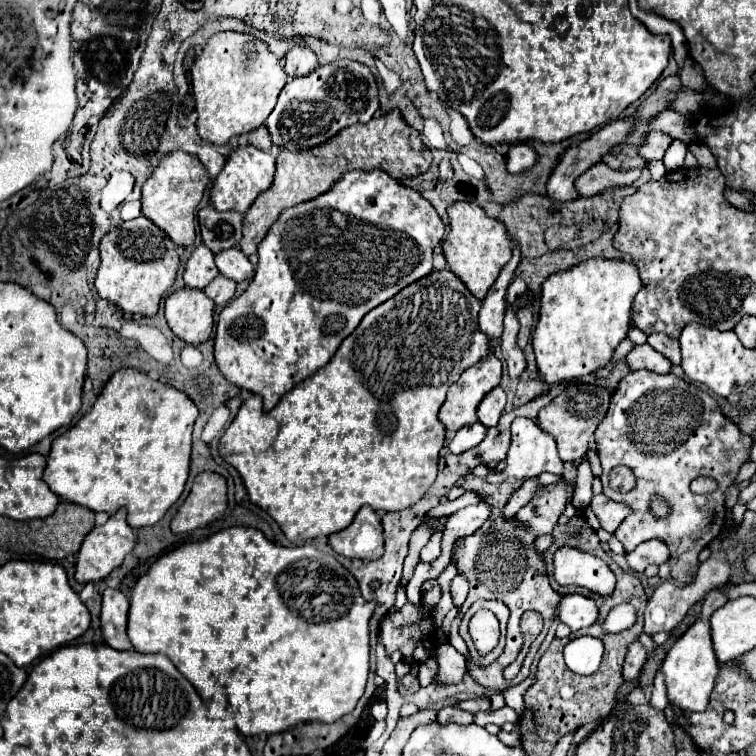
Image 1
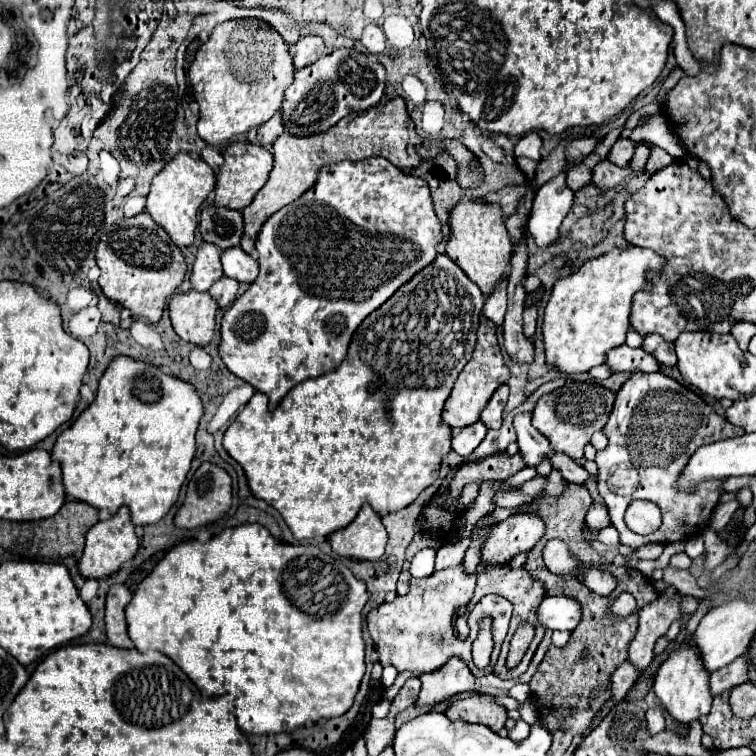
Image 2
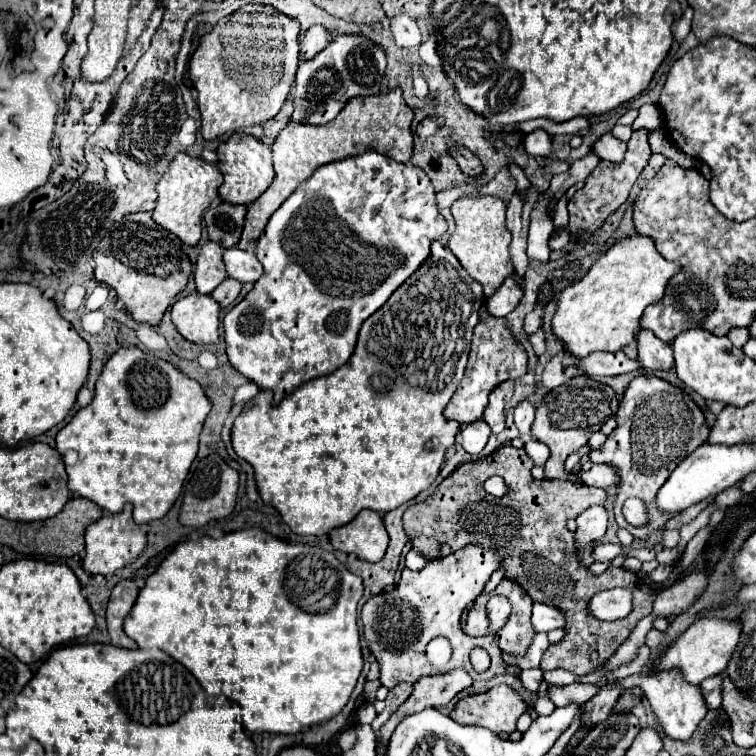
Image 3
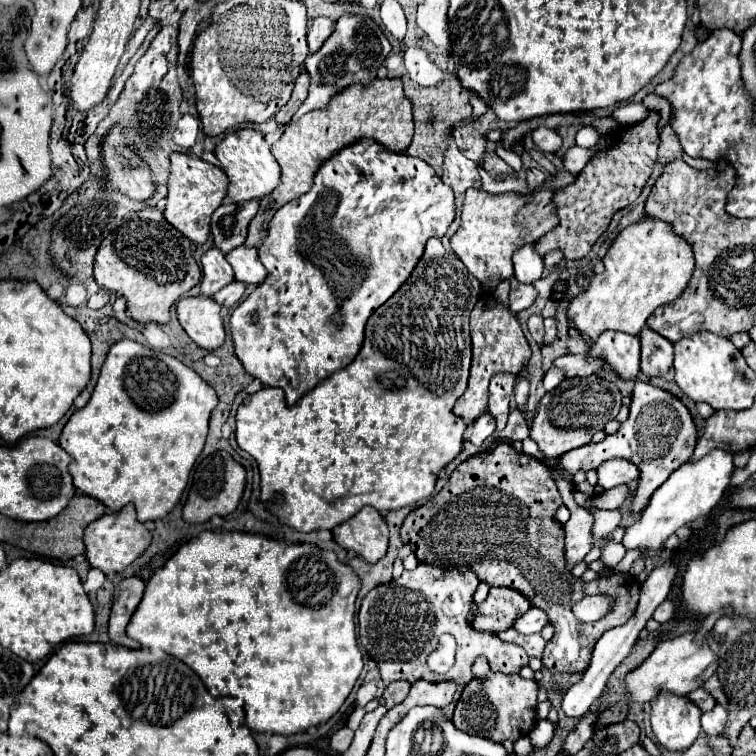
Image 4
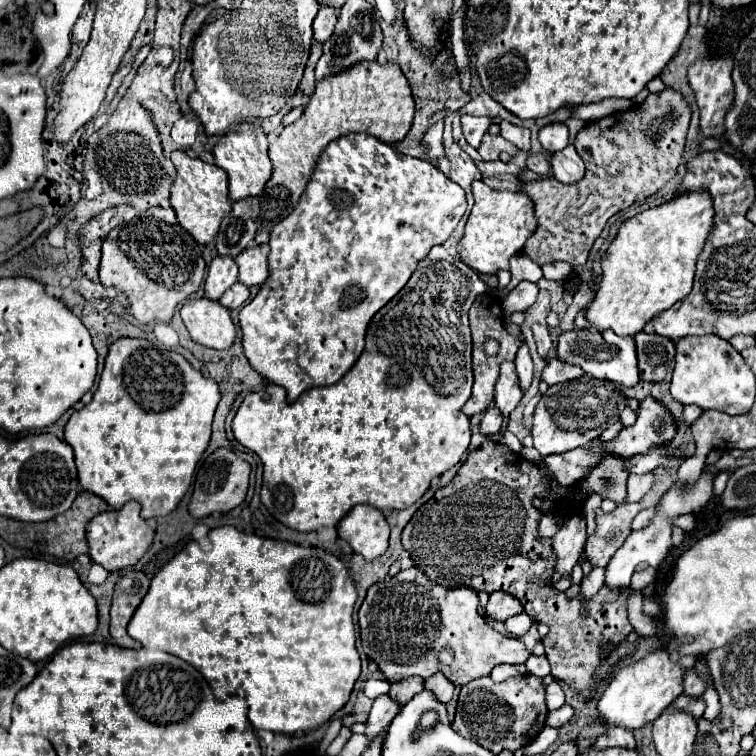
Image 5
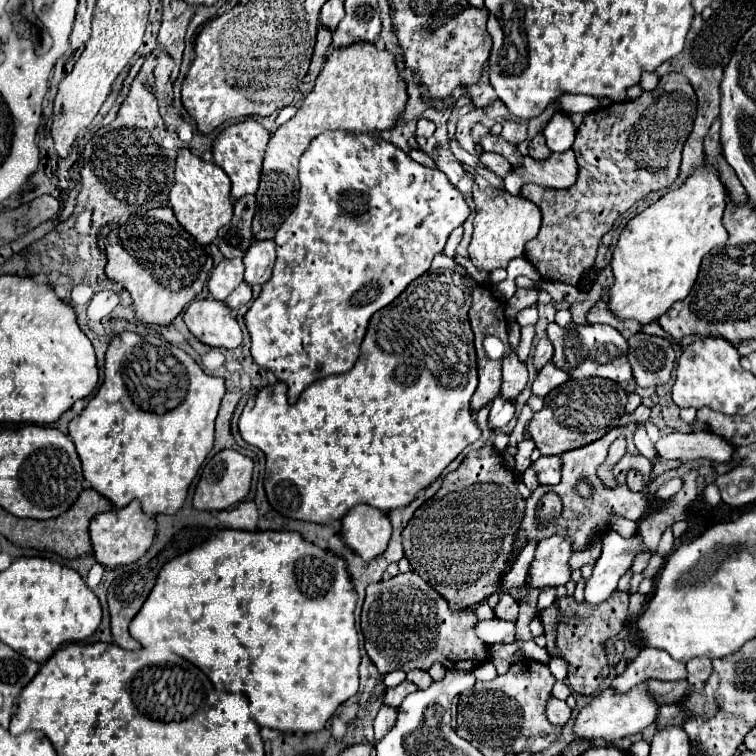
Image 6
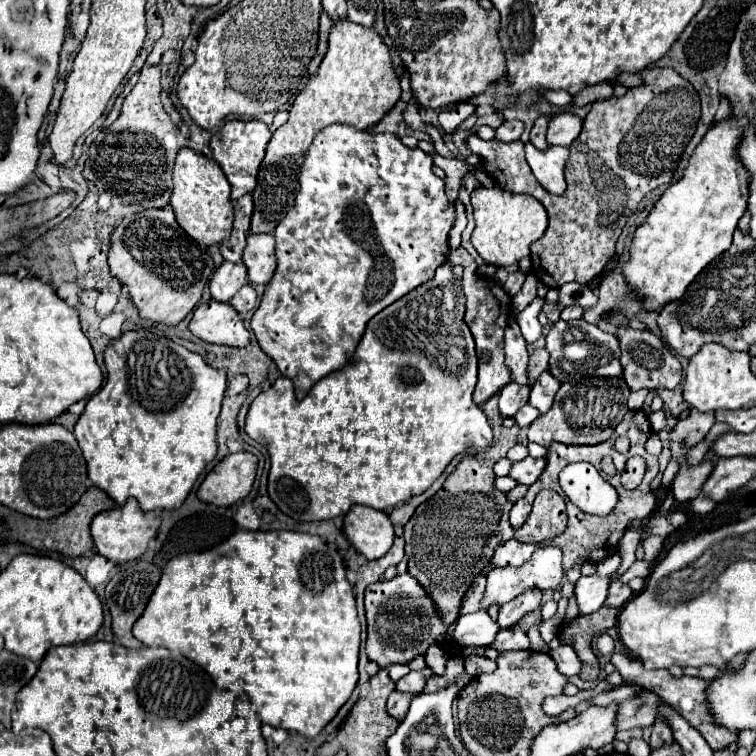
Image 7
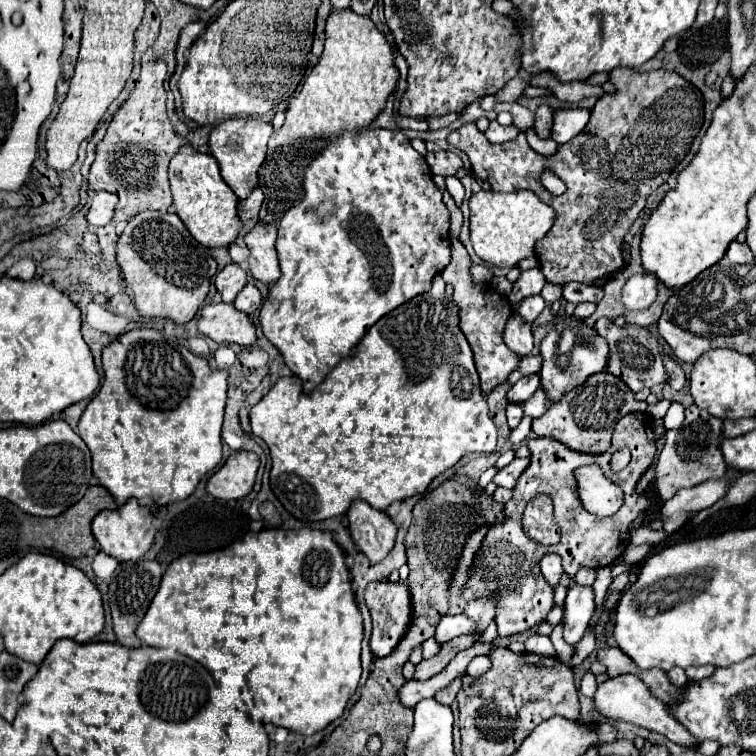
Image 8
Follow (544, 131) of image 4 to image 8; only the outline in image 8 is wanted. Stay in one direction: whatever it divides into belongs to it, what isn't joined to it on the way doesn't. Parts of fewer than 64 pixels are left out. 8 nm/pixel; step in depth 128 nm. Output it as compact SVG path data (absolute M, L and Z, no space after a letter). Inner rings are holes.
M568 108L554 112L554 124L550 138L558 144L566 144L574 136L578 136L590 120L590 112L584 108Z

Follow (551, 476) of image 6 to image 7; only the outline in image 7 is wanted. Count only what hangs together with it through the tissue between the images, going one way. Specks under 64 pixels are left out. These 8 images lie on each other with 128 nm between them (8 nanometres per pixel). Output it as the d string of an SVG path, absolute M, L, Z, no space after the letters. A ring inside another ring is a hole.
M524 458L522 462L514 462L512 470L510 470L510 478L518 480L520 484L534 484L540 474L544 472L544 466L546 466L546 460L544 458Z

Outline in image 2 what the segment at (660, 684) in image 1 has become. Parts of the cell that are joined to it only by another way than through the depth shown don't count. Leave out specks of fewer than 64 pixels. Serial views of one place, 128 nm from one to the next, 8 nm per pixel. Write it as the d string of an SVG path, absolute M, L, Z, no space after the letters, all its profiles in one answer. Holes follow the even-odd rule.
M660 706L648 708L648 710L646 710L646 720L648 720L648 730L650 730L650 734L658 734L658 732L664 730L664 726L666 726L666 716L664 716L664 710L662 710Z

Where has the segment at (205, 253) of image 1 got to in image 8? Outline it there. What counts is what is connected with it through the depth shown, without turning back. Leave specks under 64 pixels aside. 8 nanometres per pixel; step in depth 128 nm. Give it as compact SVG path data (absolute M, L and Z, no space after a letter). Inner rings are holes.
M228 264L224 266L214 280L214 286L218 290L218 294L222 296L222 302L232 304L234 298L238 296L238 292L246 286L246 270L238 264Z

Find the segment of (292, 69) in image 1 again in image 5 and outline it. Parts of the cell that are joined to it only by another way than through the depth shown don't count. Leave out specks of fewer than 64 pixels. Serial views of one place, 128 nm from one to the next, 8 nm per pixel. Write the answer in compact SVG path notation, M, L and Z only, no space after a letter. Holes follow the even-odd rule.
M320 6L318 14L314 18L314 24L312 24L314 40L316 42L326 42L332 36L334 26L336 26L336 10L330 8L330 6Z

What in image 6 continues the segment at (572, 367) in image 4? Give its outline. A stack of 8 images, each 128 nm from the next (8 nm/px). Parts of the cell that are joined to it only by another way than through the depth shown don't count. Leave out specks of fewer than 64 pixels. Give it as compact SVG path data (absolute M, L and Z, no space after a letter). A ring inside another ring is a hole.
M548 362L536 376L536 380L532 382L532 394L536 396L546 396L552 388L564 384L570 376L564 372L564 370L558 370L552 362Z

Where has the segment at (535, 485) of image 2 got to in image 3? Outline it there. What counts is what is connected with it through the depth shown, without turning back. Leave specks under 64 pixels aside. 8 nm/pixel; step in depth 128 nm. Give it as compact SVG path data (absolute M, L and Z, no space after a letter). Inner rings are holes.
M588 376L570 378L562 386L550 390L542 398L542 404L536 408L536 418L532 424L534 438L544 442L550 448L550 460L544 466L544 480L565 478L583 484L577 475L564 472L564 460L566 460L566 456L578 452L588 442L590 434L600 430L602 420L614 416L616 410L618 410L616 392L610 386L596 382ZM560 426L576 426L576 428L560 428ZM586 426L592 426L592 428L586 428ZM492 476L492 478L488 478L484 482L484 490L488 494L492 494L494 498L504 498L506 492L508 492L508 486L506 486L506 482L500 476Z

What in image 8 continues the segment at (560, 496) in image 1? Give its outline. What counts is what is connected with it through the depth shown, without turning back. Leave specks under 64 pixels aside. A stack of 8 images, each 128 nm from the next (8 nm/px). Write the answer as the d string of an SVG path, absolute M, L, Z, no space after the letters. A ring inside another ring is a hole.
M370 582L366 586L364 600L366 600L366 606L372 614L372 624L374 624L372 636L370 636L370 650L374 656L384 658L398 646L398 642L404 638L404 634L408 632L408 628L412 624L412 596L410 596L408 586L404 582L396 582L396 584Z

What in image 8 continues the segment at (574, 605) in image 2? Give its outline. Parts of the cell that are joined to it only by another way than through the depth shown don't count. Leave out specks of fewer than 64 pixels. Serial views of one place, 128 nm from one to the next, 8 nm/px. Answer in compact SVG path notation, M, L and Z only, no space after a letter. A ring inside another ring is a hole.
M456 614L456 616L444 616L436 628L436 642L444 644L456 636L464 636L464 634L482 634L478 630L478 626L466 616L466 614Z

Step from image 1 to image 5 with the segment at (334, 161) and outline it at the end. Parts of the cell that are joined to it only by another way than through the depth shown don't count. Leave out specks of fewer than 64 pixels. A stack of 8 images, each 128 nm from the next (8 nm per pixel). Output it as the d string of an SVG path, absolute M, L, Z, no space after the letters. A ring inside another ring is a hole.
M368 62L368 66L356 66L356 70L348 70L348 74L336 74L336 78L324 78L324 82L318 82L302 118L286 126L270 144L274 172L260 196L262 206L254 240L266 242L270 238L272 226L290 214L312 176L318 156L332 140L348 132L366 132L386 144L396 144L408 134L412 118L414 98L398 64L380 66L378 62Z

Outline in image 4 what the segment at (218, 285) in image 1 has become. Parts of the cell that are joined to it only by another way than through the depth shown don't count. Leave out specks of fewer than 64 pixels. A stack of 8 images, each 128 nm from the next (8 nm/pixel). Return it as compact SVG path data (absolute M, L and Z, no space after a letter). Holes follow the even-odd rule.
M230 282L230 284L226 284L222 290L218 290L212 298L220 304L220 306L228 306L228 308L232 308L232 306L236 306L240 300L242 300L242 296L244 296L244 288L246 288L246 284L244 282Z

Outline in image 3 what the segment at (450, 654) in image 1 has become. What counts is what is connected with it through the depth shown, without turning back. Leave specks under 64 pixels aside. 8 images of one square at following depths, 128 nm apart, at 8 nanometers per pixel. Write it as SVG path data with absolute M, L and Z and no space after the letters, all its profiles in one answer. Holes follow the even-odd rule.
M458 668L458 670L450 670L446 674L438 674L438 676L428 676L428 678L420 678L414 684L414 692L412 696L400 706L400 710L382 726L382 746L388 744L394 728L410 714L422 712L424 708L442 708L446 706L458 692L462 692L464 688L472 686L472 678L466 670Z

